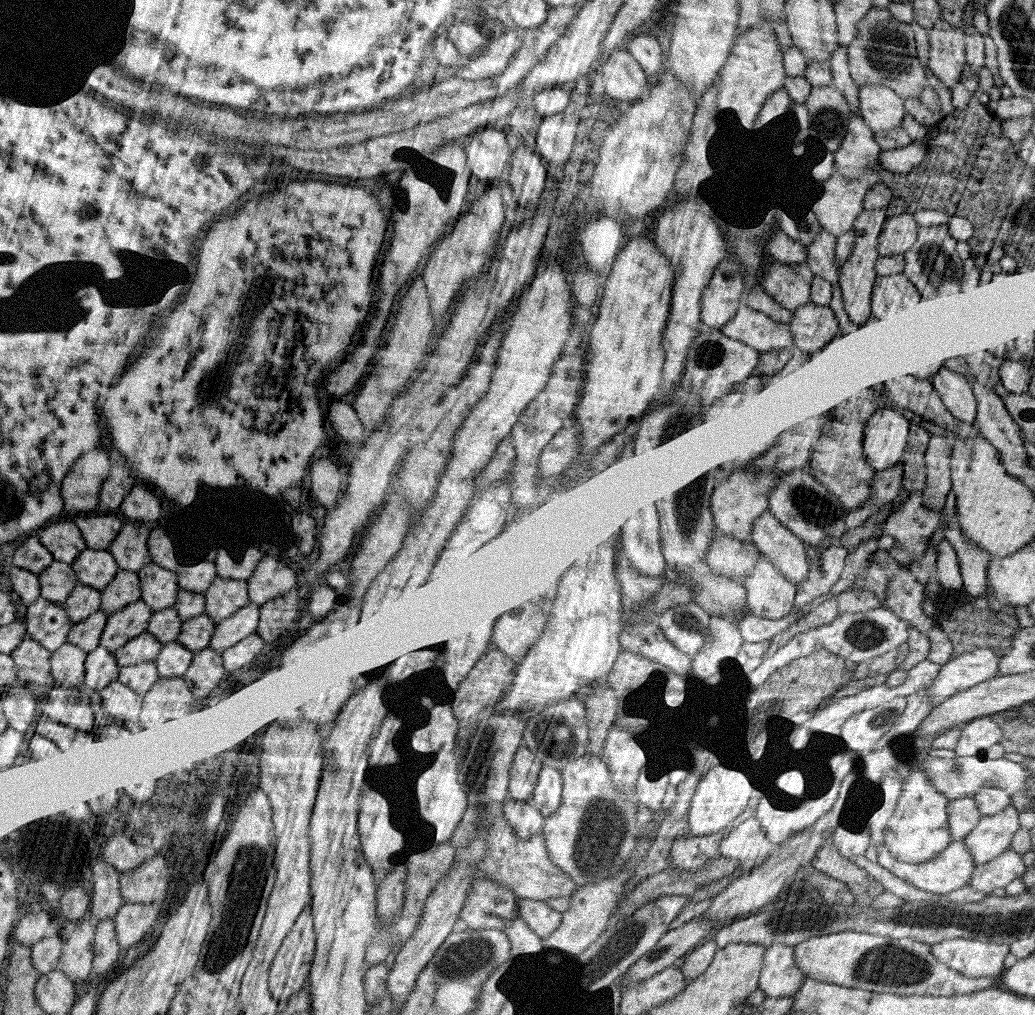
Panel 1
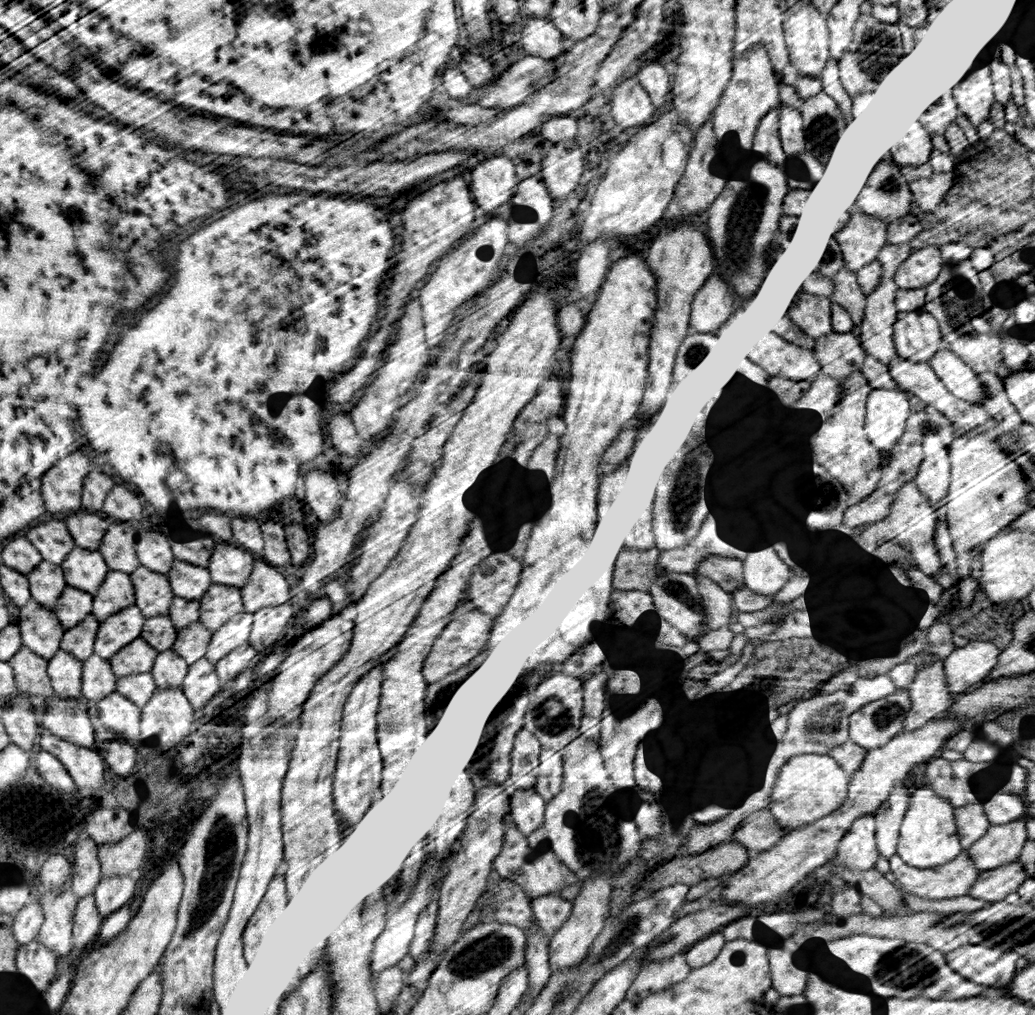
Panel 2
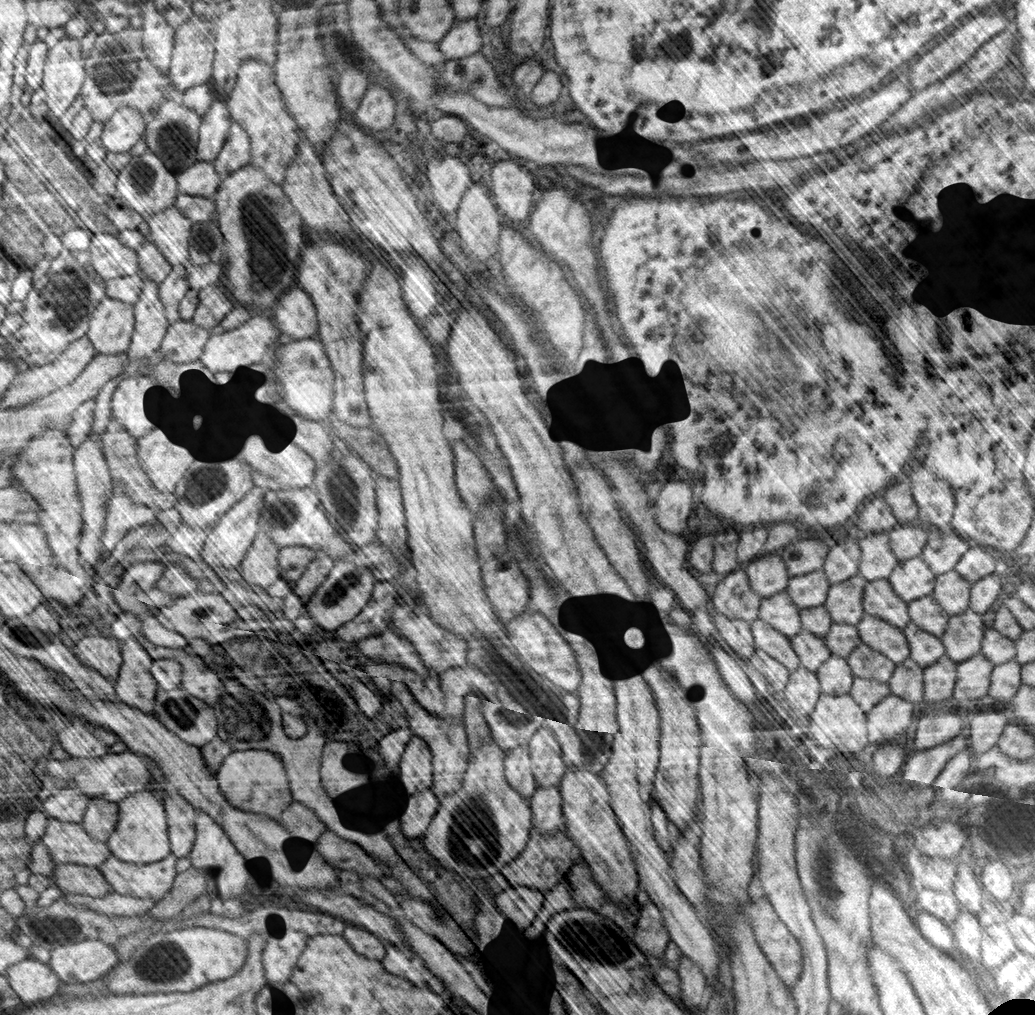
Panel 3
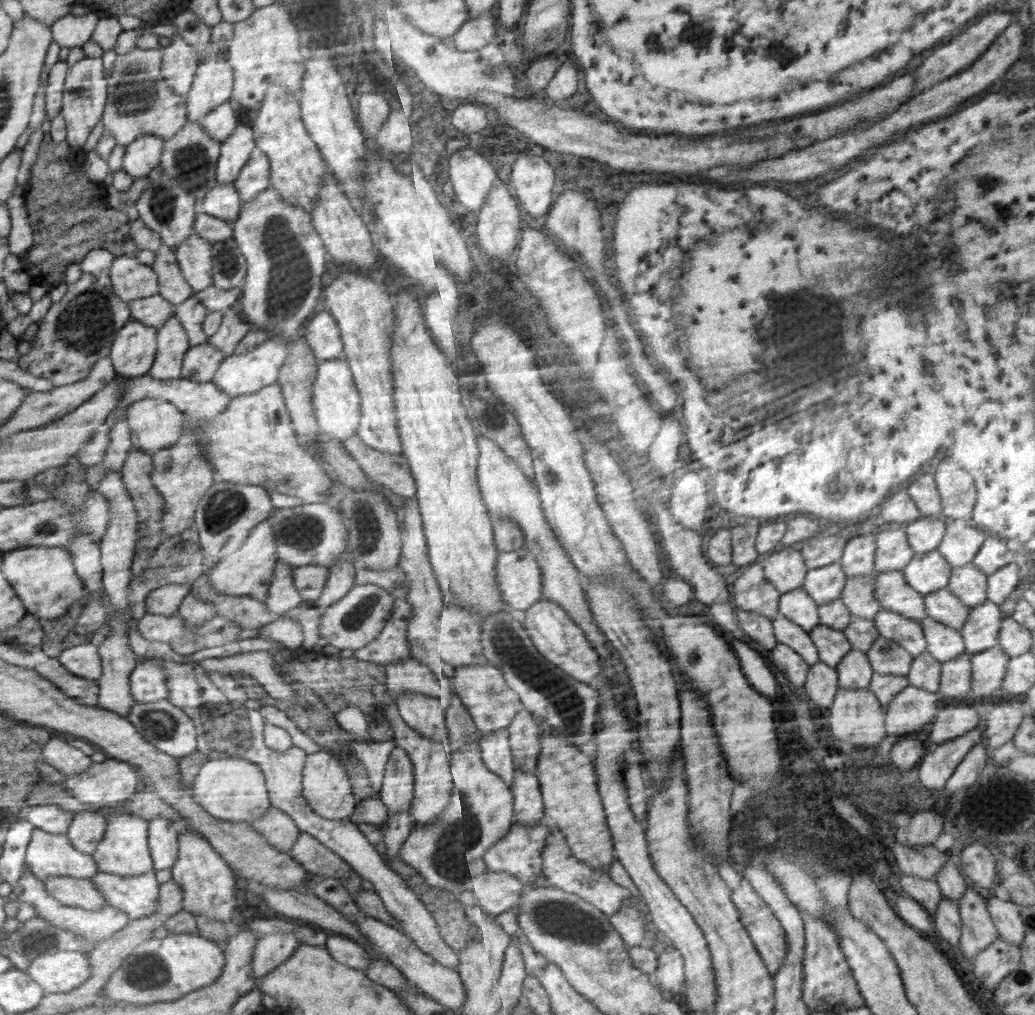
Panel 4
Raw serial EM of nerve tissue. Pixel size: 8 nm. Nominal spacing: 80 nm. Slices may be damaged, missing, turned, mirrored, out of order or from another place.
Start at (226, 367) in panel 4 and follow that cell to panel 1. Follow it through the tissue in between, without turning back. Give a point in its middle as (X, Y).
(745, 325)

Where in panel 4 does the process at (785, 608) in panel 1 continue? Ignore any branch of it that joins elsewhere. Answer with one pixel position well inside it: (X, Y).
(283, 596)

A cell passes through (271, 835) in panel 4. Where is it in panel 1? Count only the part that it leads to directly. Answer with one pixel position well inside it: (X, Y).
(744, 841)

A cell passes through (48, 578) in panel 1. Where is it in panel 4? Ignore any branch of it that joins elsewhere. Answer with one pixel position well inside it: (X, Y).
(969, 584)

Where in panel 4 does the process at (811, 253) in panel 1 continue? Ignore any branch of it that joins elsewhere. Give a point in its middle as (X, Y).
(192, 313)

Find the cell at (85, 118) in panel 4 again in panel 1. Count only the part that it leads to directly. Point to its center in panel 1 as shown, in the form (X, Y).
(946, 59)

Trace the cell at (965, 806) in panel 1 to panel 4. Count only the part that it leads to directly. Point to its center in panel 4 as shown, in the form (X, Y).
(89, 829)

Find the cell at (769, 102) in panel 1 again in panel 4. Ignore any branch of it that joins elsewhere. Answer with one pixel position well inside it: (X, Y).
(253, 180)

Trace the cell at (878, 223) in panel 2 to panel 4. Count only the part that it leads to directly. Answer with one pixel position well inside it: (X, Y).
(194, 255)

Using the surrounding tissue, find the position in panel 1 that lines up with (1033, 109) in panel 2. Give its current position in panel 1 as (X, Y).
(1006, 81)

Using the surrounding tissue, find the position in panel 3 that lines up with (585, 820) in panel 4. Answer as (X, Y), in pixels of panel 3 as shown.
(606, 839)

